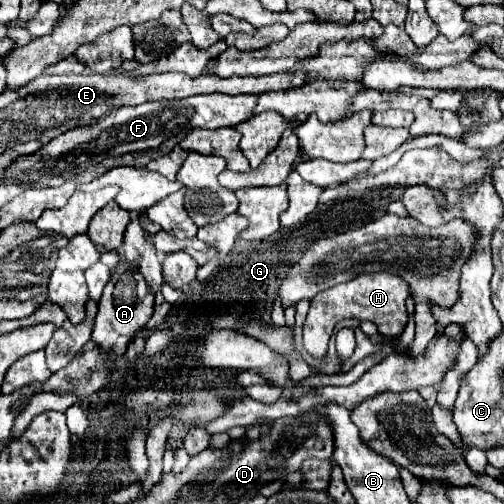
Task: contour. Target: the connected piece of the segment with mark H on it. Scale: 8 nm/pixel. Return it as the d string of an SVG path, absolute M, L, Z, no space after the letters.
M378 272L378 274L360 274L348 284L338 284L334 288L328 288L320 292L320 296L312 298L310 312L304 322L304 348L314 358L324 358L328 350L328 340L334 332L334 326L344 318L356 318L356 320L370 320L378 326L378 332L388 338L400 338L406 322L406 298L408 298L408 284L400 280L400 276L392 276L390 272Z

